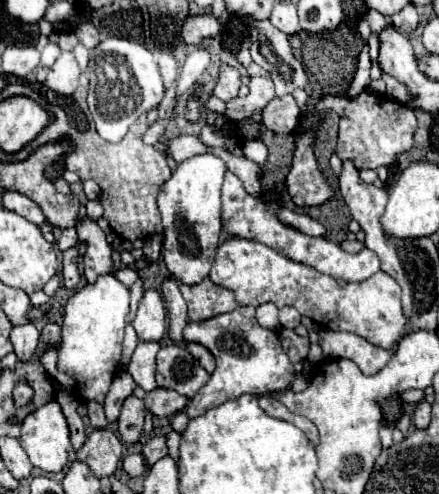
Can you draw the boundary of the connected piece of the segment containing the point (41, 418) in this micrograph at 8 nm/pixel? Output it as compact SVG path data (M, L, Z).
M56 401L42 405L24 419L20 445L34 467L54 473L64 469L68 463L66 447L70 445L70 435L66 417Z

